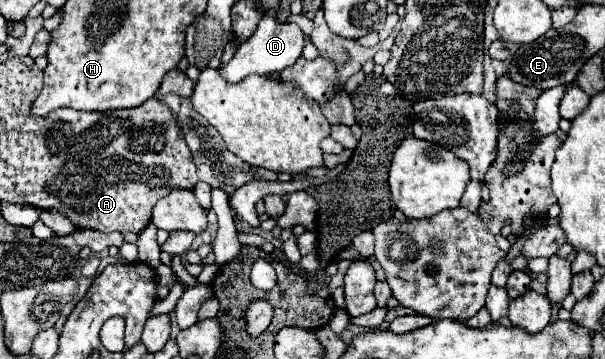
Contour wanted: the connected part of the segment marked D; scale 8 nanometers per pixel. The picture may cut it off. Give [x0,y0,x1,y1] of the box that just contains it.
[219,16,303,84]

